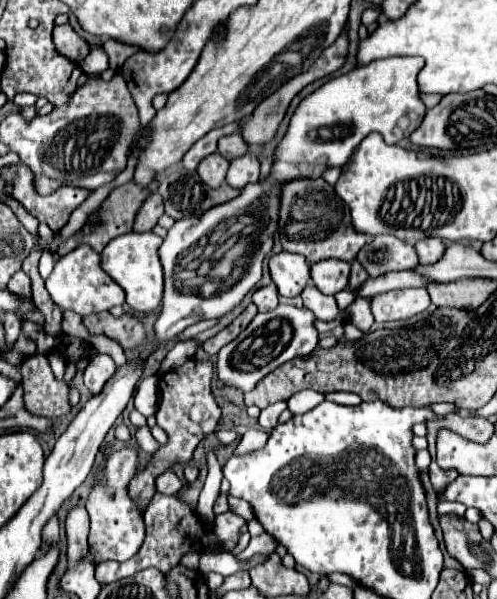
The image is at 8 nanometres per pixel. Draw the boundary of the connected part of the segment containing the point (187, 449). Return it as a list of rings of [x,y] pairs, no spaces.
[[[190,359],[182,367],[168,371],[160,377],[160,407],[156,412],[157,425],[168,433],[168,445],[160,447],[152,459],[152,463],[142,469],[132,485],[128,485],[130,495],[136,499],[140,509],[146,509],[148,501],[156,493],[156,475],[166,471],[176,461],[188,461],[198,447],[198,443],[204,439],[206,433],[212,433],[220,419],[220,407],[214,401],[210,381],[212,381],[214,365],[210,359]]]

